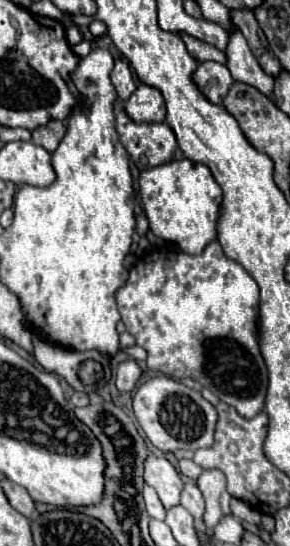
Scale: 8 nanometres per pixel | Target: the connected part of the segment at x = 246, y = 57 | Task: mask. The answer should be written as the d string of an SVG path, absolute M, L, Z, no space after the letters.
M236 28L234 32L230 32L230 42L228 42L228 48L226 48L226 66L232 74L232 78L236 82L244 82L244 84L250 84L258 90L262 90L262 94L266 96L272 96L272 90L274 90L274 78L268 76L258 60L254 58L254 54L250 52L248 48L248 42L246 38L242 36L242 32Z

